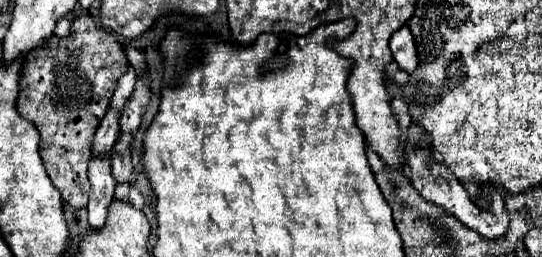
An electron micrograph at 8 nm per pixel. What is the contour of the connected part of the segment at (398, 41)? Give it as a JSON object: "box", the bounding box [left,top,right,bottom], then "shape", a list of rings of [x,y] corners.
{"box":[390,25,418,73],"shape":[[[406,25],[390,37],[390,51],[394,55],[394,63],[398,63],[398,67],[402,71],[410,73],[416,69],[416,63],[418,63],[416,45],[414,45],[414,37]]]}

